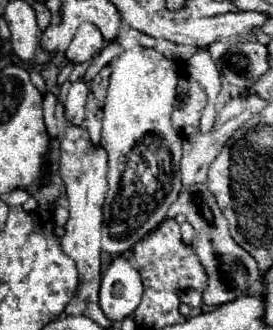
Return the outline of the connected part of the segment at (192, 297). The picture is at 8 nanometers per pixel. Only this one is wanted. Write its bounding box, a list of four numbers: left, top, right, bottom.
[181,288,203,308]

